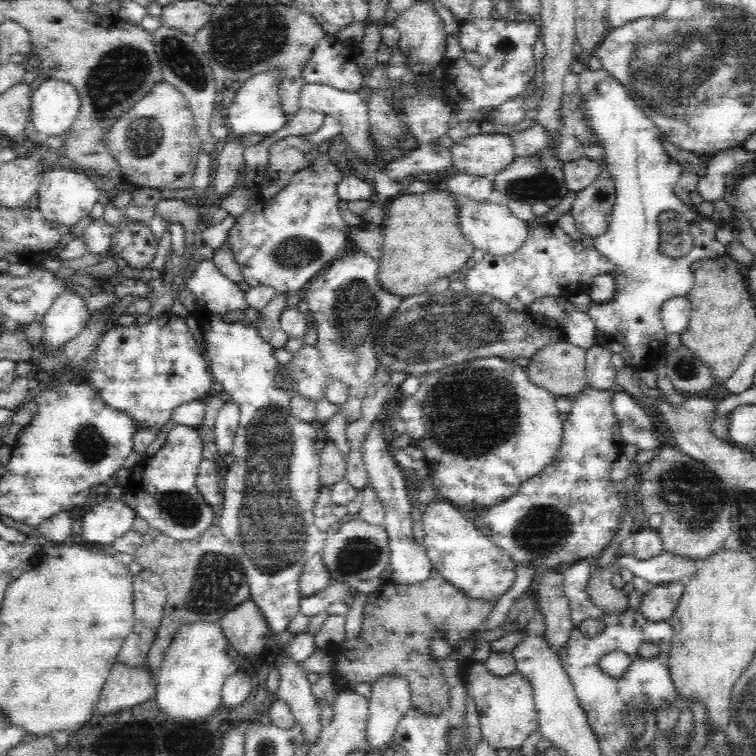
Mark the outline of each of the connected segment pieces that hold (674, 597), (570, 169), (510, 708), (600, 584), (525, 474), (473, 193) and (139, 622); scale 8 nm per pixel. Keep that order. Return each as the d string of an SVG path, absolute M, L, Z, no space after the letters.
M670 581L646 589L640 610L648 620L668 621L677 610L677 605L683 596L685 586L683 581Z
M581 157L579 160L564 163L562 171L564 171L566 189L578 193L596 180L599 172L602 172L602 162Z
M462 664L458 677L466 684L466 698L472 697L478 710L482 739L496 751L521 749L531 733L539 730L538 711L535 710L530 681L518 671L498 677L486 669L486 664Z
M594 563L591 569L592 576L590 575L587 584L590 601L610 616L626 612L629 609L629 596L623 589L614 588L610 567L598 567Z
M498 356L486 358L478 358L468 360L457 365L444 367L438 372L432 372L420 380L420 384L416 394L403 398L399 409L399 417L406 423L405 433L410 436L412 445L420 448L424 453L424 460L429 467L430 479L434 483L436 494L444 497L444 499L452 501L454 505L473 506L480 504L485 507L493 507L502 504L507 498L514 496L518 492L520 485L526 482L530 477L538 476L557 456L559 446L562 444L563 437L563 421L560 419L558 408L555 406L557 397L548 392L540 385L535 385L530 380L529 373L526 368L522 367L519 362L503 359Z
M470 174L449 176L446 188L448 192L468 198L472 201L486 201L494 191L494 184L489 177L478 177Z
M142 570L133 576L134 622L132 633L126 638L118 653L116 664L142 667L147 660L148 651L157 638L157 631L165 612L167 590L161 578L153 572Z

